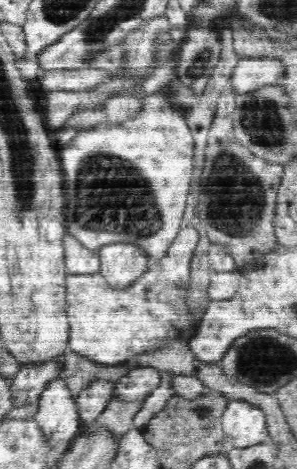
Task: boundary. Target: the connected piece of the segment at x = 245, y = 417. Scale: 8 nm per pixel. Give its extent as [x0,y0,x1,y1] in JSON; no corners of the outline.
[221,400,268,448]

